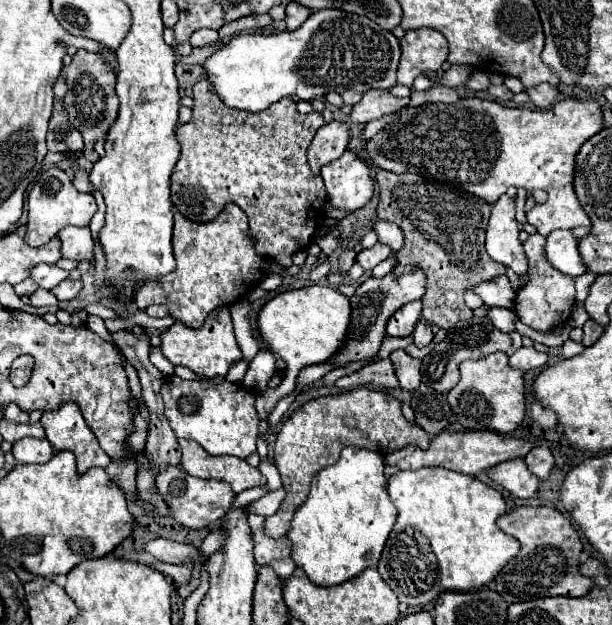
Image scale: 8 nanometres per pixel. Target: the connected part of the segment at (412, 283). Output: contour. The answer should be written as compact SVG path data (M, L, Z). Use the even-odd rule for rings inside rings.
M396 266L390 274L384 278L368 278L362 282L354 296L350 298L352 304L352 324L348 332L348 340L344 344L346 358L358 360L358 356L366 356L366 360L372 360L382 344L382 338L386 334L386 322L388 318L406 302L422 298L426 292L426 274L422 268L416 266Z

